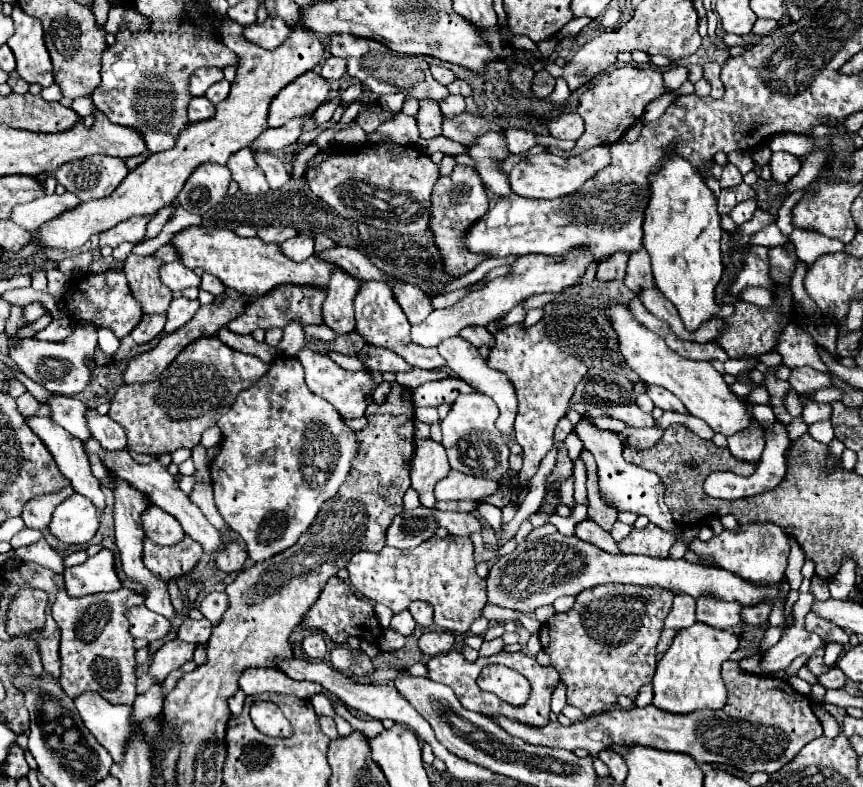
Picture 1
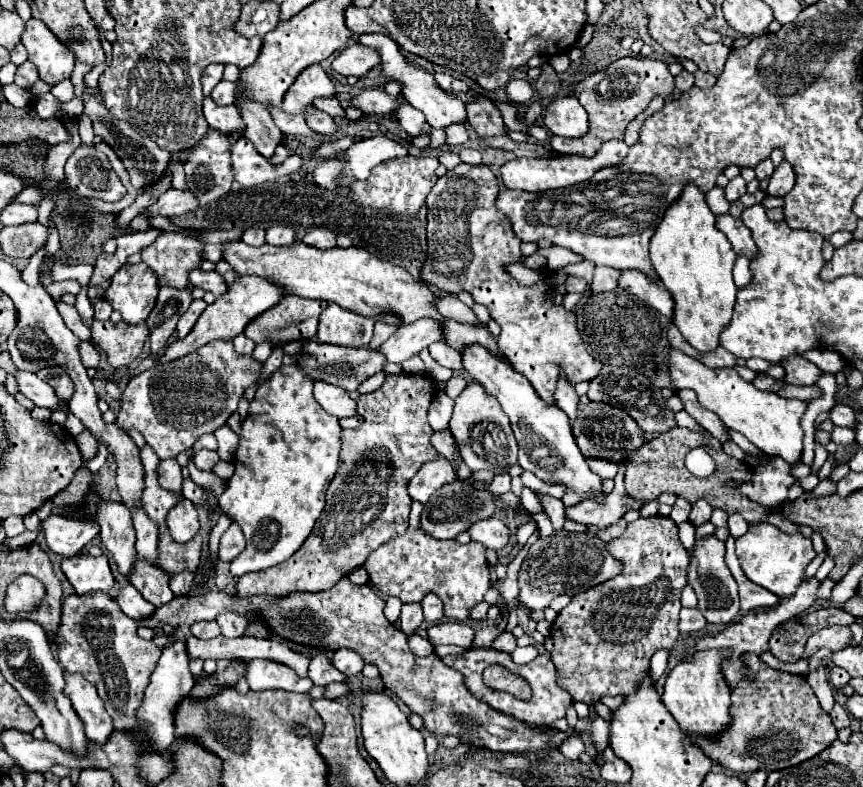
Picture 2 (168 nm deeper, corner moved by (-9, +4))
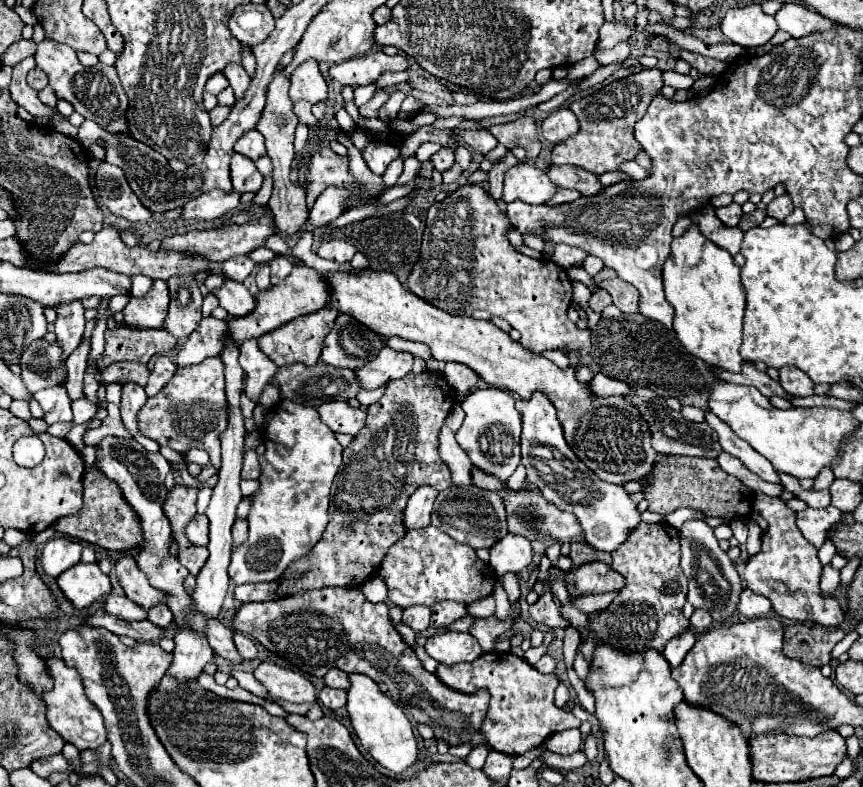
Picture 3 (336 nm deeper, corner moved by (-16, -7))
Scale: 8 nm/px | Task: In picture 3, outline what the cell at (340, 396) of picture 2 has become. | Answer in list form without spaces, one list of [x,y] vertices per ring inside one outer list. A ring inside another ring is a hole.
[[[328,402],[318,408],[322,422],[332,432],[356,436],[366,422],[366,414],[360,408],[352,408],[348,402]]]

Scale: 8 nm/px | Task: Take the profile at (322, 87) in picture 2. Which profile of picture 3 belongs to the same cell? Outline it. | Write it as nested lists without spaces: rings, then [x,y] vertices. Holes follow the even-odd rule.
[[[306,60],[304,64],[300,64],[292,72],[290,82],[292,82],[292,86],[290,86],[292,102],[308,100],[310,104],[316,104],[316,102],[326,100],[326,96],[328,96],[328,84],[322,78],[316,60]]]

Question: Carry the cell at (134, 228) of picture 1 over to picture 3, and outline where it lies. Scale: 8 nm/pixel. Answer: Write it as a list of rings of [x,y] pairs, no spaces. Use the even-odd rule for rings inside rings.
[[[212,190],[186,202],[182,218],[186,220],[214,220],[240,204],[240,192]]]

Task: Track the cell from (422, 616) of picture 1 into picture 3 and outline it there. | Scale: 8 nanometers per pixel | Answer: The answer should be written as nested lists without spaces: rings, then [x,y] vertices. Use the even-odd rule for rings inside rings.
[[[444,600],[444,602],[438,602],[438,604],[432,606],[432,622],[430,622],[430,626],[446,628],[448,624],[452,624],[458,618],[464,618],[466,614],[468,612],[466,612],[464,604],[456,604],[452,600]]]

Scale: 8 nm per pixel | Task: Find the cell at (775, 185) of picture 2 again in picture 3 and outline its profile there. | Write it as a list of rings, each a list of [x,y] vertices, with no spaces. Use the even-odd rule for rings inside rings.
[[[786,194],[774,198],[774,200],[768,204],[768,208],[766,208],[768,216],[776,218],[778,222],[782,222],[782,220],[792,212],[792,210],[794,210],[794,206],[792,206],[792,202],[790,202],[790,198],[788,198]]]

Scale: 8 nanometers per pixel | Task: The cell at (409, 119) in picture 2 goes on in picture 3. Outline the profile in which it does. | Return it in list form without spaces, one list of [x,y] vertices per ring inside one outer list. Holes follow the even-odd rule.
[[[440,148],[440,152],[432,156],[432,162],[434,162],[436,170],[438,170],[440,174],[444,174],[446,170],[450,170],[450,168],[454,166],[454,154],[452,154],[448,148]]]

